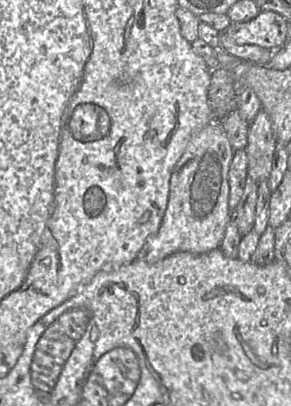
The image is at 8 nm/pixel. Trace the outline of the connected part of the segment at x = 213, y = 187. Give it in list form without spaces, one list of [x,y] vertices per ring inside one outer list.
[[[214,120],[191,137],[172,172],[168,204],[160,228],[146,239],[136,260],[155,263],[177,252],[203,254],[220,248],[226,227],[233,220],[228,182],[233,154],[223,121]]]

